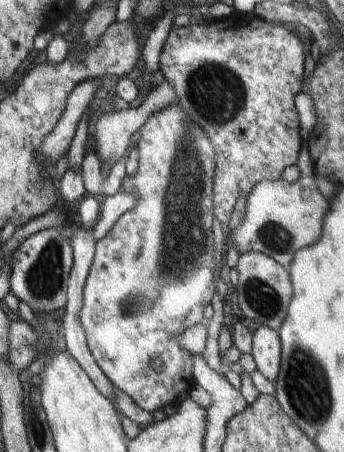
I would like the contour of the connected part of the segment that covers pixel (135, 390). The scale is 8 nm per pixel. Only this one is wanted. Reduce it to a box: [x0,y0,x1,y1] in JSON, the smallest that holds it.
[80,103,216,415]

